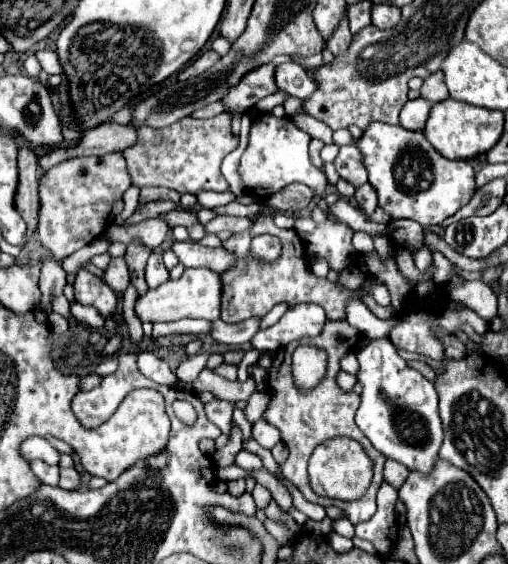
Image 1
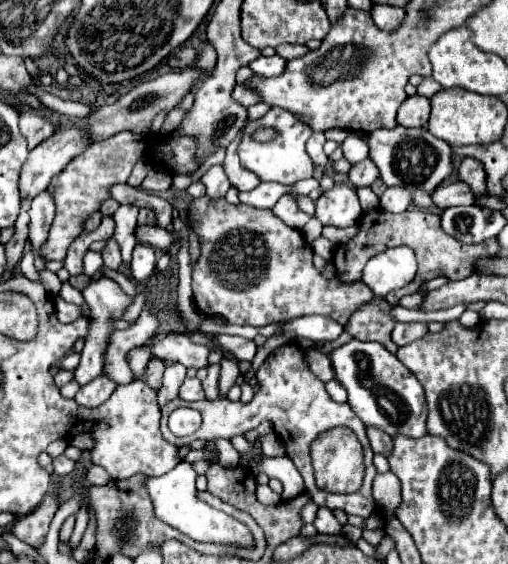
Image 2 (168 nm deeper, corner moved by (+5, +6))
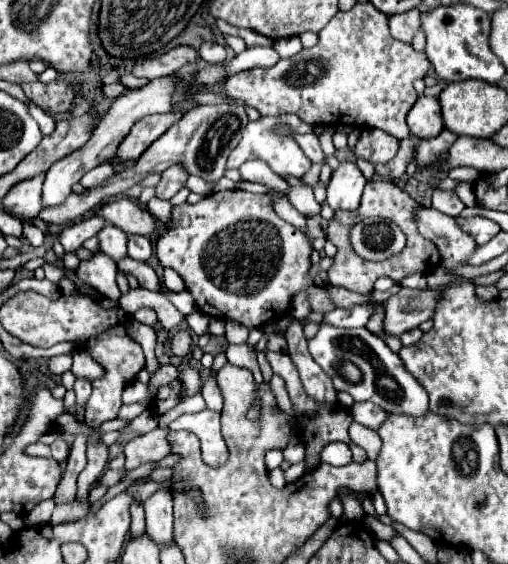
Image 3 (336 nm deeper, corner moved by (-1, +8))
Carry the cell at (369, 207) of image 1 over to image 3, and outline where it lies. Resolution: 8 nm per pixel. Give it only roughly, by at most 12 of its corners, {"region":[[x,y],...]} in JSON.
{"region":[[362,131],[356,157],[388,163],[398,153],[398,139],[386,131]]}

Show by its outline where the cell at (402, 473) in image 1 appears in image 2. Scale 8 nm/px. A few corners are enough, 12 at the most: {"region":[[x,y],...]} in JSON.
{"region":[[368,427],[374,453],[390,457],[392,439],[378,429]]}

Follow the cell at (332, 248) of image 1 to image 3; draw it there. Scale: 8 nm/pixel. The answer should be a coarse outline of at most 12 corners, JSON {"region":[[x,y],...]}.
{"region":[[340,161],[328,183],[326,203],[354,211],[366,177],[352,161]]}

